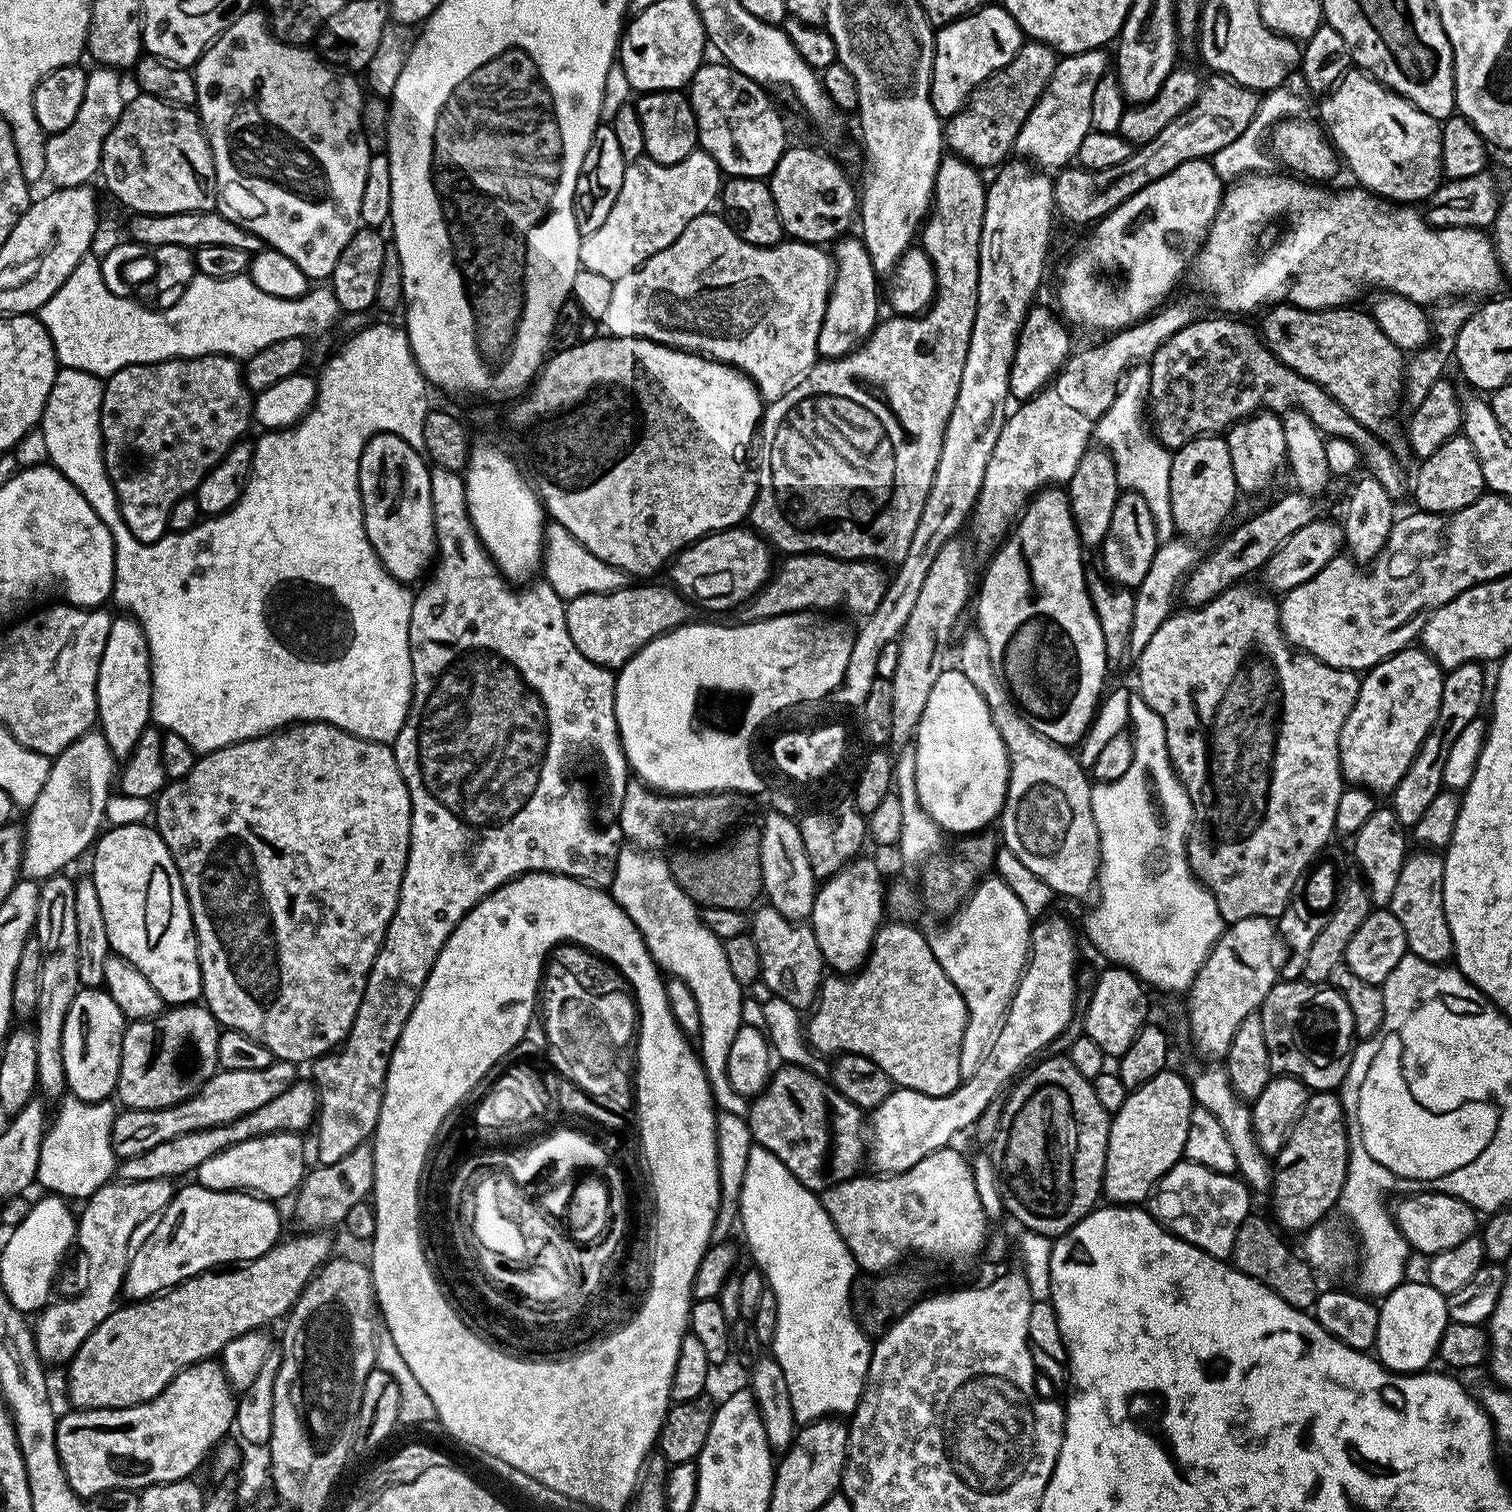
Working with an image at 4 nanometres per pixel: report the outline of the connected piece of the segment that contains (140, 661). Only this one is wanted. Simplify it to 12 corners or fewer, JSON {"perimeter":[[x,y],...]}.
{"perimeter":[[117,615],[98,666],[98,730],[127,761],[152,720],[146,634]]}

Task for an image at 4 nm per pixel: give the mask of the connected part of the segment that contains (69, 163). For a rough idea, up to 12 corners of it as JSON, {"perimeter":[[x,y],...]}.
{"perimeter":[[88,72],[66,130],[47,137],[53,185],[88,182],[124,113],[121,73]]}

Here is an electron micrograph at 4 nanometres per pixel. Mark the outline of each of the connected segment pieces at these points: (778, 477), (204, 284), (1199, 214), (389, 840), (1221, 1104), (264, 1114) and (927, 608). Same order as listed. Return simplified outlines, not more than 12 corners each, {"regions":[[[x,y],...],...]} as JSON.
{"regions":[[[940,157],[936,298],[763,409],[750,524],[899,562],[978,306],[986,180]],[[95,255],[38,313],[104,378],[127,364],[247,358],[320,336],[331,287],[274,298],[197,274],[165,312],[117,301]],[[1182,162],[1065,262],[1059,315],[1109,333],[1171,297],[1225,181]],[[301,722],[155,797],[203,1007],[339,1049],[398,906],[387,744]],[[1227,1067],[1191,1077],[1192,1099],[1218,1118],[1236,1172],[1253,1193],[1272,1187],[1273,1165],[1254,1138],[1252,1109]],[[297,1082],[229,1124],[120,1160],[123,1183],[172,1180],[270,1132],[303,1133],[318,1093]],[[960,538],[934,554],[898,640],[893,745],[915,737],[973,590]]]}

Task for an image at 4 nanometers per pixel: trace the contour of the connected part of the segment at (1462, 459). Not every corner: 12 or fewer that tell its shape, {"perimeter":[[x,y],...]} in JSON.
{"perimeter":[[1462,434],[1414,476],[1415,507],[1451,514],[1485,495],[1482,466]]}

